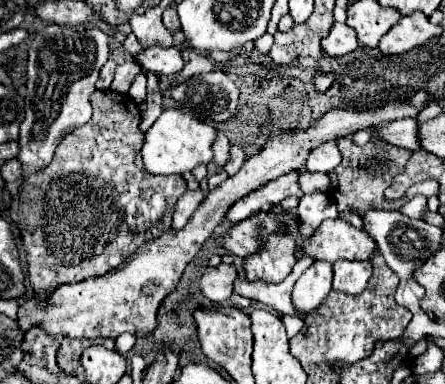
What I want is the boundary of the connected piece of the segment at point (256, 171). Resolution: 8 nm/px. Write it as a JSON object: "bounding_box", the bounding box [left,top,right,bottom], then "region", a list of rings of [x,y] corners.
{"bounding_box":[19,103,419,337],"region":[[[389,103],[375,111],[347,111],[347,109],[333,109],[325,113],[313,127],[305,131],[281,133],[273,135],[269,143],[253,157],[249,157],[243,167],[221,183],[215,191],[209,193],[207,199],[199,203],[195,213],[191,215],[189,223],[181,231],[167,231],[155,241],[147,241],[139,247],[127,261],[119,267],[109,271],[103,277],[91,277],[79,283],[61,285],[51,291],[49,301],[31,299],[19,307],[19,327],[27,331],[33,325],[41,325],[51,335],[69,335],[69,337],[119,337],[121,333],[131,333],[135,337],[147,337],[157,325],[157,309],[165,295],[169,295],[175,285],[179,283],[185,265],[199,253],[201,245],[209,239],[213,229],[223,221],[227,211],[235,201],[245,197],[247,193],[259,189],[271,179],[285,175],[289,171],[303,171],[307,161],[307,151],[323,145],[325,141],[335,141],[339,137],[347,137],[359,129],[375,127],[379,123],[387,123],[401,117],[415,117],[419,109],[411,107],[409,103]]]}

